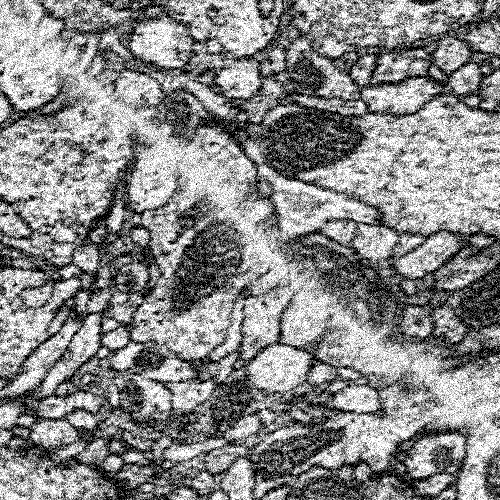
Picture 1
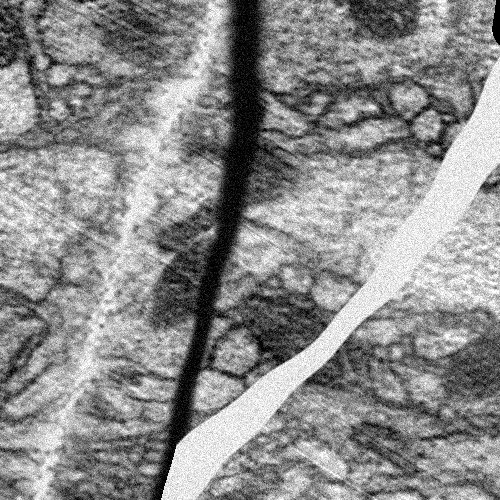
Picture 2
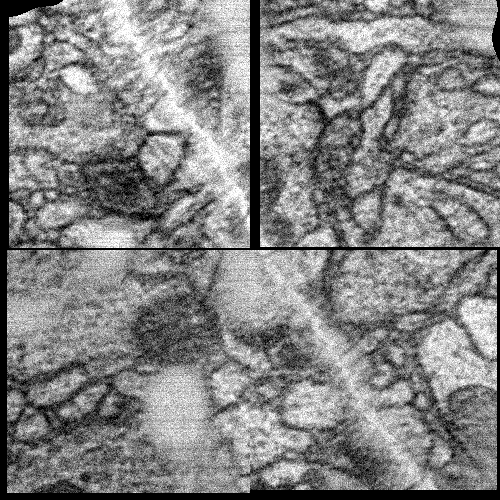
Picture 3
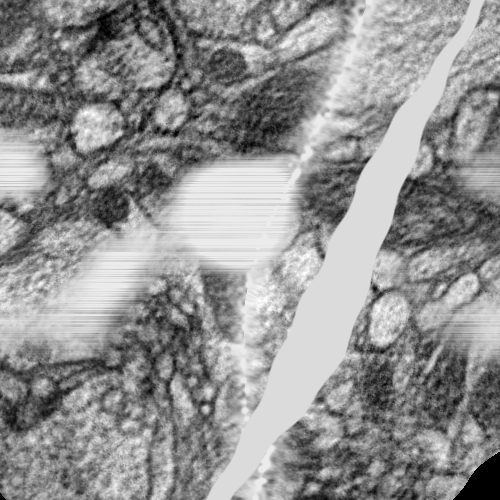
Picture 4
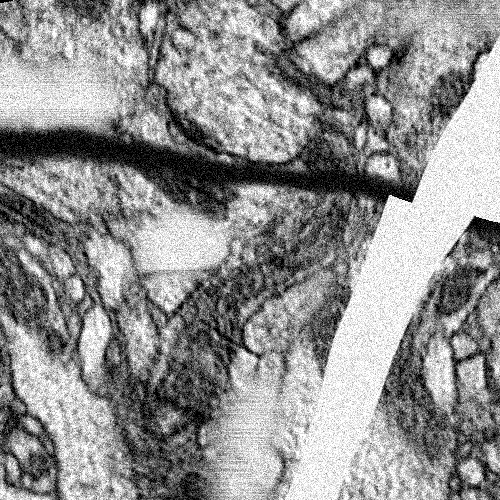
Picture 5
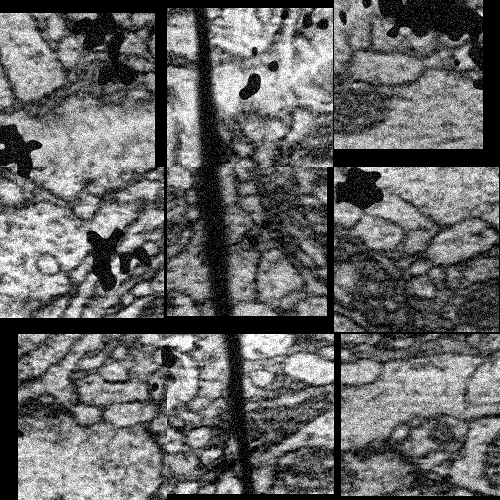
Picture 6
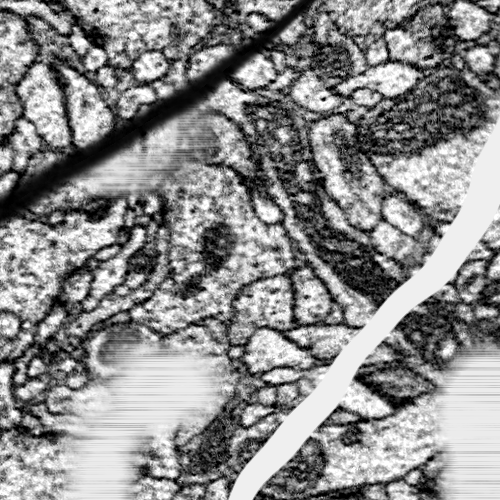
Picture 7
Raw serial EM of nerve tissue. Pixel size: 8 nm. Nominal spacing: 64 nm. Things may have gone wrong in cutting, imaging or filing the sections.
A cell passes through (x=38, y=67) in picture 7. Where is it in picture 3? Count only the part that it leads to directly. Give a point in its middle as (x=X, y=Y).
(x=489, y=321)

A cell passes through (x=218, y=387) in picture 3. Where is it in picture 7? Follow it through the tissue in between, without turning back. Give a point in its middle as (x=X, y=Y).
(x=252, y=68)

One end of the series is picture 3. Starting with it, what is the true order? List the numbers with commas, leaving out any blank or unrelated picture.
3, 2, 1, 4, 6, 5, 7

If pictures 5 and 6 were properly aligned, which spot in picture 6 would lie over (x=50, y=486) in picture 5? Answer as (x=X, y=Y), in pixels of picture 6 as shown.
(x=463, y=426)

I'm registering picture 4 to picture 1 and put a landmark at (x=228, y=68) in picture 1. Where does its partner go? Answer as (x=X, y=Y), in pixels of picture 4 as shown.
(x=158, y=105)

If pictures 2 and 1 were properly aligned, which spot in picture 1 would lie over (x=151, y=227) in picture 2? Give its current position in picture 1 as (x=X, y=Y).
(x=171, y=209)

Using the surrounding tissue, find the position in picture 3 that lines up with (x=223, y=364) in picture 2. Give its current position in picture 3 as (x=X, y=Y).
(x=172, y=141)

